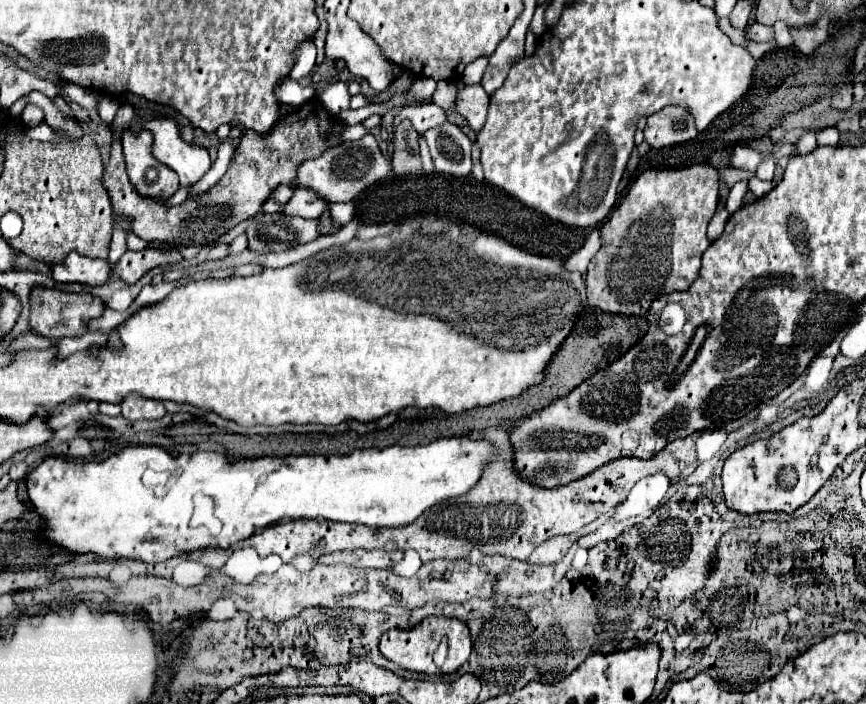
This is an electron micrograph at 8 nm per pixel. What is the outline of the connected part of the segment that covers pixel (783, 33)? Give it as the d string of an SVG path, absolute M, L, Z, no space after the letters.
M775 22L773 28L775 28L775 42L777 42L777 46L787 48L787 46L793 44L793 36L791 36L791 28L789 26L785 26L783 22Z

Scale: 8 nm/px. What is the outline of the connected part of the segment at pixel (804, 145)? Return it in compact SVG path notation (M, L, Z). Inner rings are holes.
M803 130L803 134L801 134L801 136L797 138L797 142L795 142L797 154L807 154L807 152L811 152L815 146L817 146L817 142L815 142L815 132L813 132L813 130Z

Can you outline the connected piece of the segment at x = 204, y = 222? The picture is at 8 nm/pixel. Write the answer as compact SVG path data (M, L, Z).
M313 98L299 106L295 112L281 116L265 134L247 130L235 148L225 176L199 198L189 198L173 208L163 208L161 202L147 200L137 194L125 172L121 142L113 138L111 160L103 170L103 186L111 196L115 212L133 218L133 234L147 242L173 242L183 258L193 258L239 222L257 216L273 190L279 186L295 186L299 164L309 158L319 158L331 146L339 146L343 142L341 132L345 128L347 124L343 120L331 116L319 98Z

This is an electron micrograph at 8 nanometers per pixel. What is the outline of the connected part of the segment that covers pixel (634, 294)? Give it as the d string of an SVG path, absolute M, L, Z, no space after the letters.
M693 164L677 170L645 170L631 184L627 198L611 212L601 226L601 248L589 264L585 276L587 304L611 314L645 316L651 302L675 290L685 292L699 276L701 256L711 244L707 238L707 224L715 214L719 202L717 168L709 164Z

